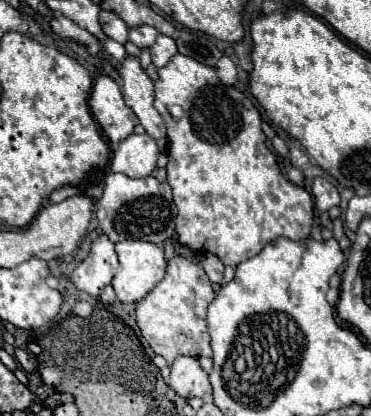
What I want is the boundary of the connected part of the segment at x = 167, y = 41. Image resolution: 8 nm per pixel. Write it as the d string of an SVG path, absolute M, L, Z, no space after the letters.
M159 35L155 45L151 47L151 61L153 65L159 69L159 67L165 67L167 61L177 53L177 47L175 47L175 41L167 35Z

